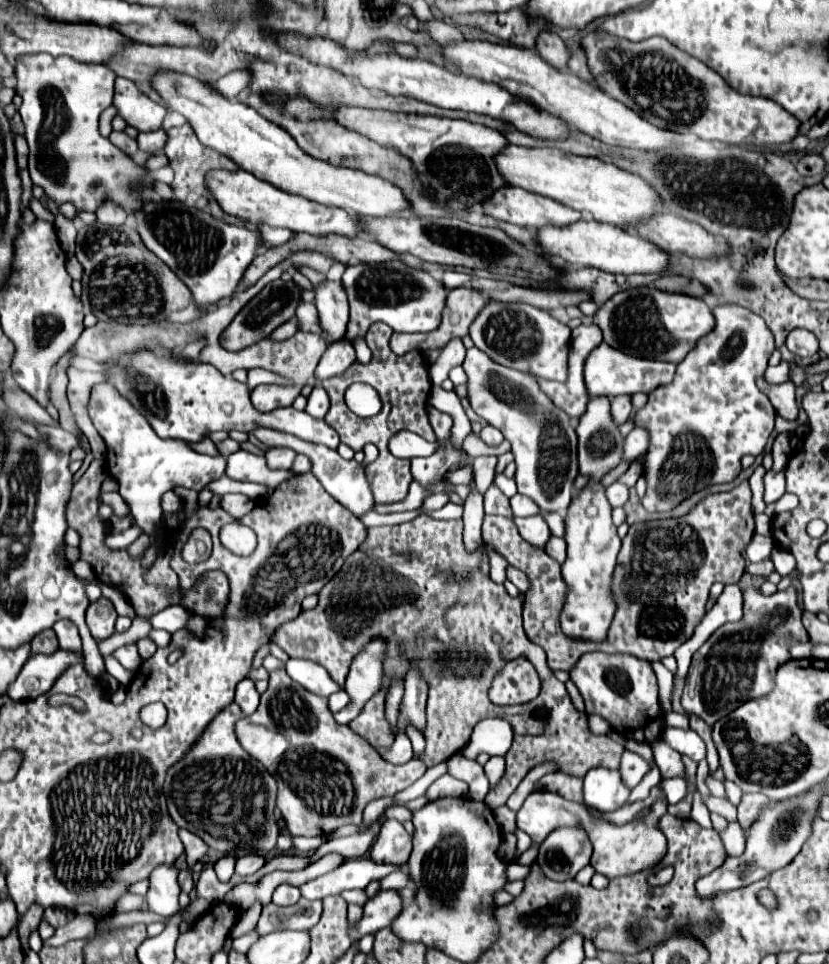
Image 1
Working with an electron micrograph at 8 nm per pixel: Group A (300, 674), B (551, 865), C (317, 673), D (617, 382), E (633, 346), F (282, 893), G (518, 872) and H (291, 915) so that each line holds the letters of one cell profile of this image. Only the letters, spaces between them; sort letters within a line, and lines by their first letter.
A C
B
D
E
F
G
H

